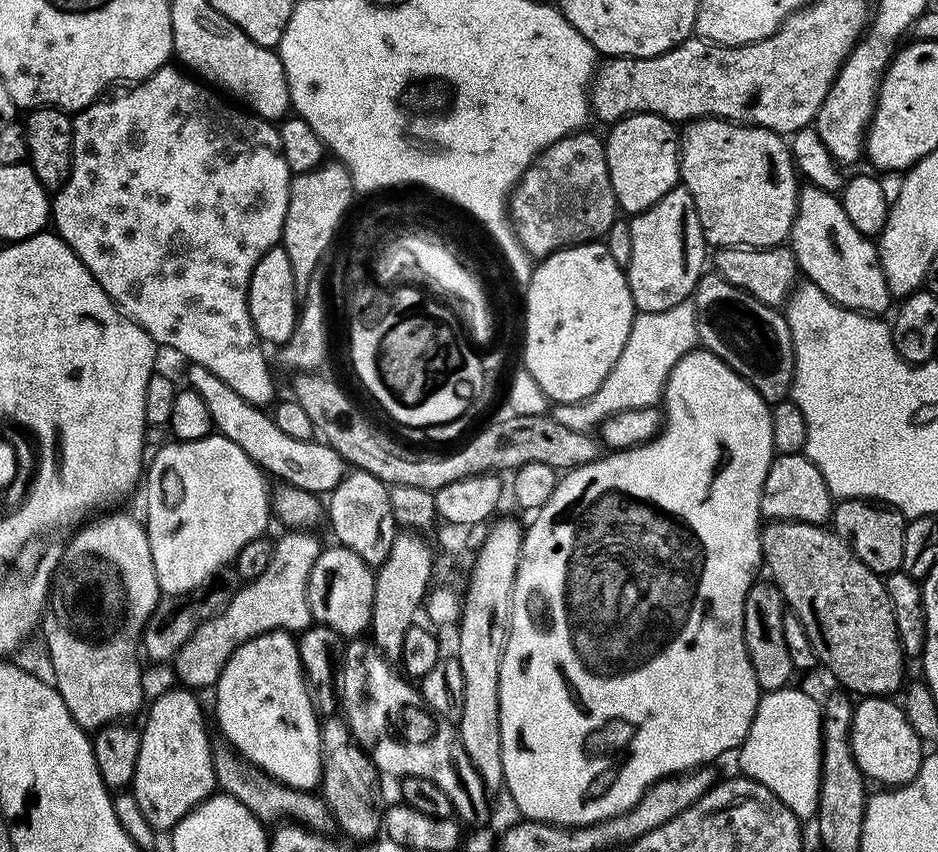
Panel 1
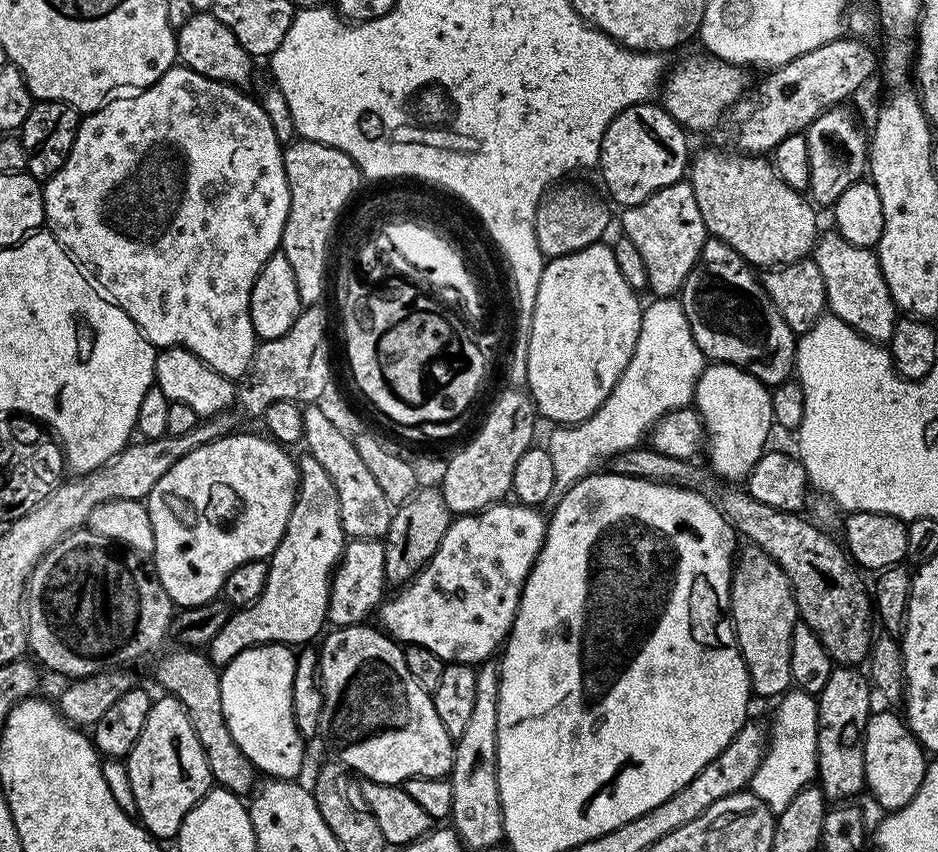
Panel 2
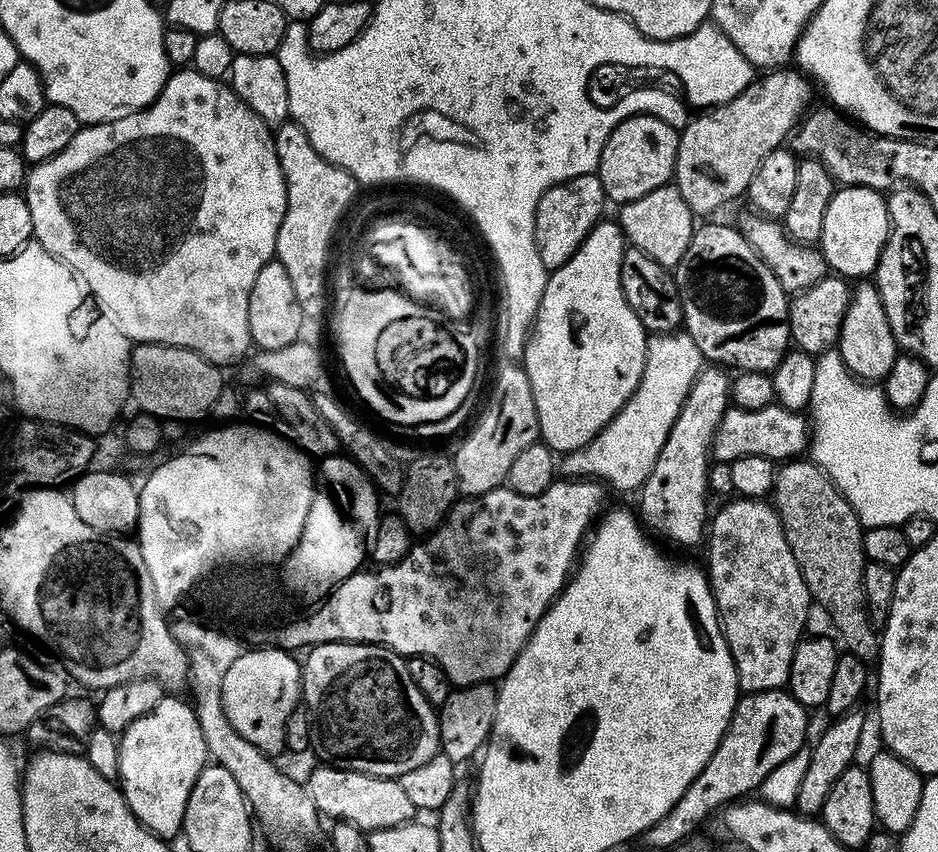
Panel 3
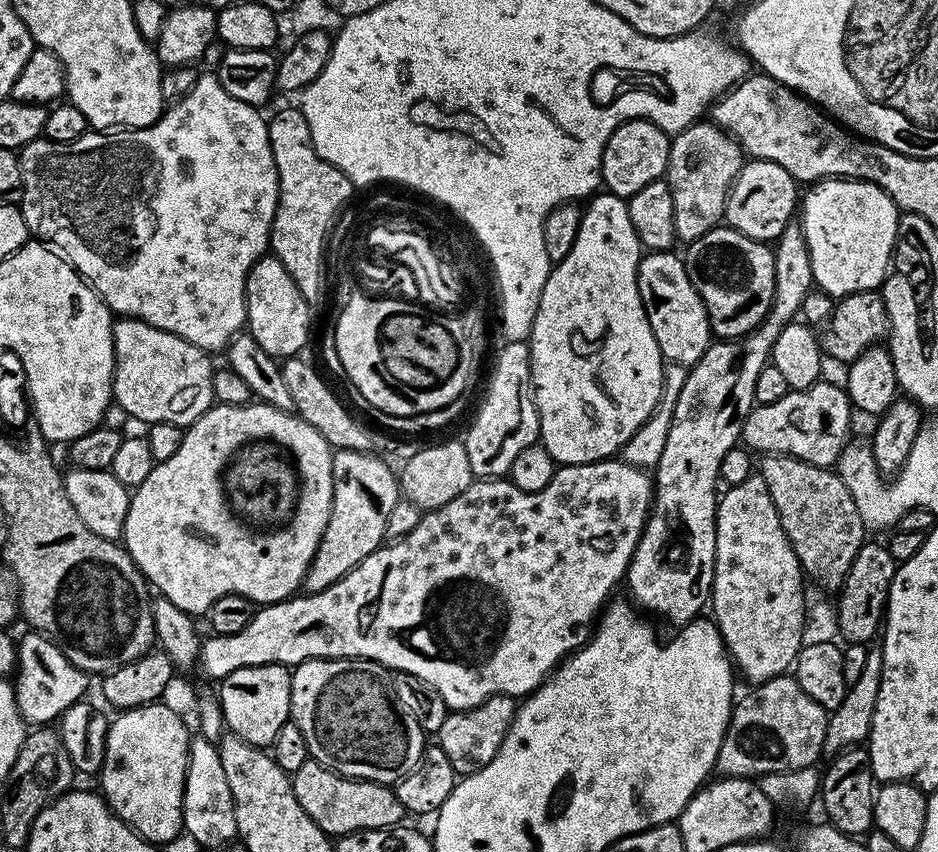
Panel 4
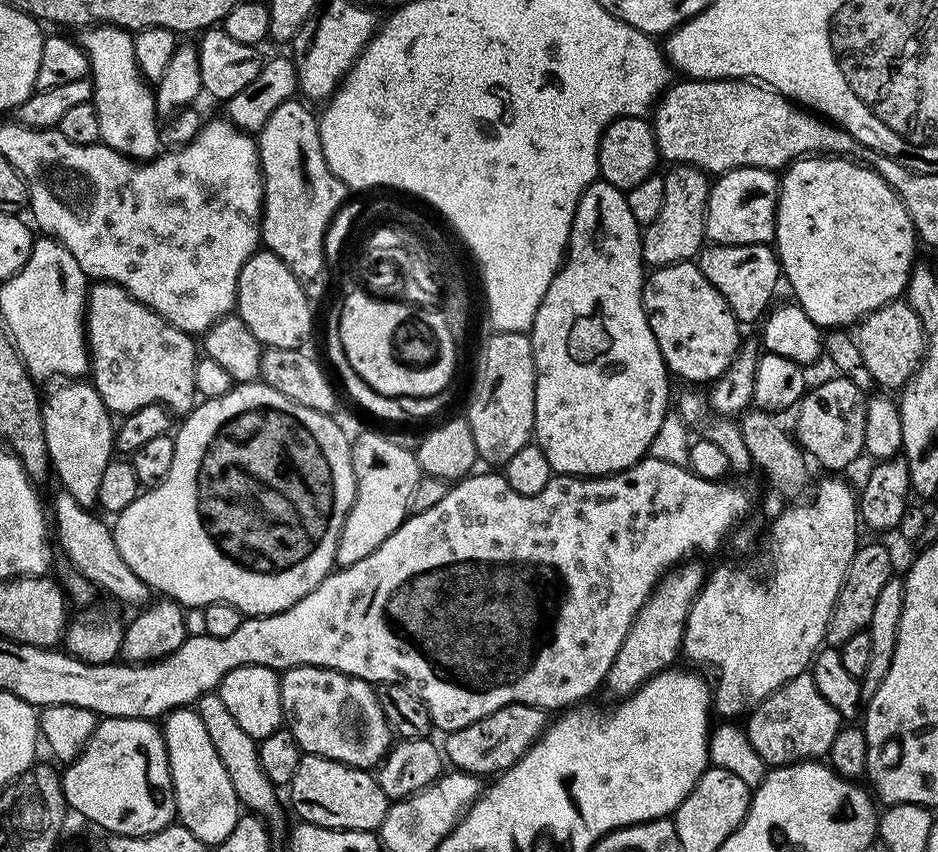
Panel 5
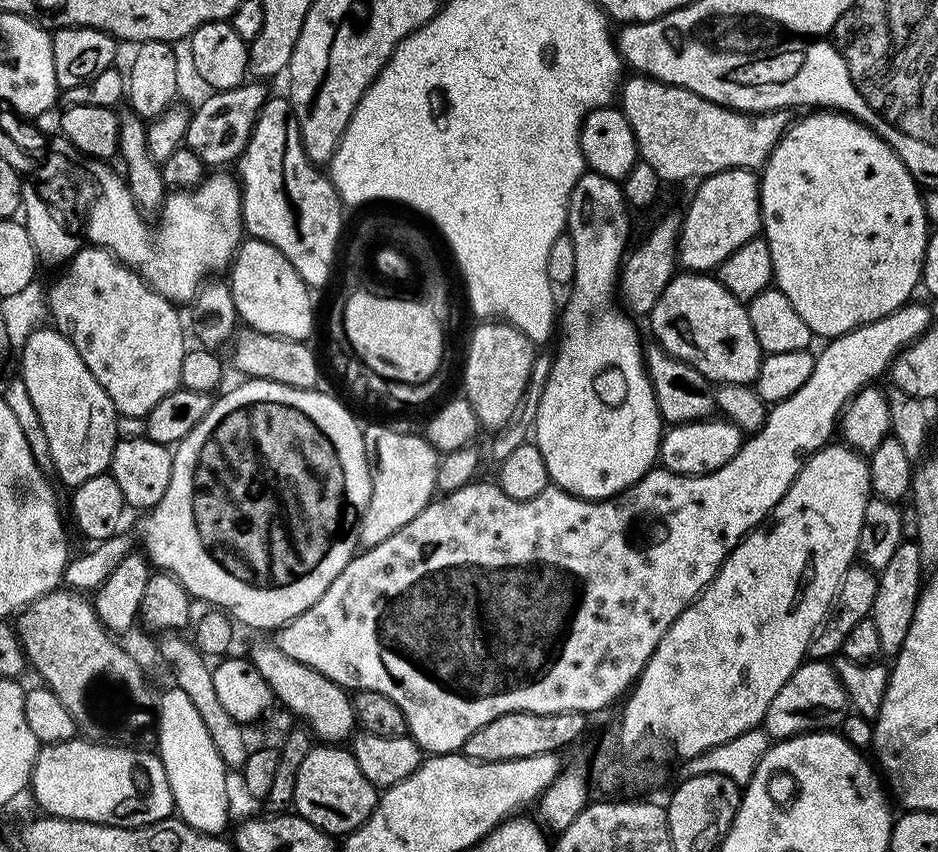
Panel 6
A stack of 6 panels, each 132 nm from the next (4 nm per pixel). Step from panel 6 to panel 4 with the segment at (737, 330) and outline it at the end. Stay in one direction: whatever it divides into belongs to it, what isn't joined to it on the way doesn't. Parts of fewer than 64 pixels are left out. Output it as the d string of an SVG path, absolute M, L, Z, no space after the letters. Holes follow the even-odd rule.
M645 251L640 257L640 265L636 268L638 278L638 294L642 298L642 306L646 310L646 318L650 322L650 330L654 330L654 338L658 342L658 350L668 364L680 364L689 369L706 354L706 350L714 342L712 327L706 314L706 306L694 290L694 282L690 282L690 274L686 274L683 255L675 251Z

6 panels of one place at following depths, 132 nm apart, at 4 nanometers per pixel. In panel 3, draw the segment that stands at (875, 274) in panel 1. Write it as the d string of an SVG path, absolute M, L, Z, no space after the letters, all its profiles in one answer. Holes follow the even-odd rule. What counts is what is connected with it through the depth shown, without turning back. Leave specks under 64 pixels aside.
M860 282L852 288L852 297L842 318L838 351L842 362L857 380L883 382L894 366L898 349L896 335L890 330L890 318L886 318L886 306L875 283Z

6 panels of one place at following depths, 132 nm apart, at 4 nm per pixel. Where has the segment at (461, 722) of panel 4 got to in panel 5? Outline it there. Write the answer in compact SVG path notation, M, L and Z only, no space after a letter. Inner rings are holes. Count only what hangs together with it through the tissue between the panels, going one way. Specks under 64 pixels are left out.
M529 704L502 706L494 710L494 714L486 714L486 718L470 722L470 726L462 726L462 730L447 733L443 737L442 752L455 771L492 778L514 766L518 758L525 756L536 745L536 739L544 733L549 723L549 713L543 708L535 708Z

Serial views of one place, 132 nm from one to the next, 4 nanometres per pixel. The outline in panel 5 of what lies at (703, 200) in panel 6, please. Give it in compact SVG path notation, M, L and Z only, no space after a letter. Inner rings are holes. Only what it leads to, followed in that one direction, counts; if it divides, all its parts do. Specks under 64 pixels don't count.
M735 168L711 181L704 215L704 235L714 244L766 244L776 238L780 182L771 168Z

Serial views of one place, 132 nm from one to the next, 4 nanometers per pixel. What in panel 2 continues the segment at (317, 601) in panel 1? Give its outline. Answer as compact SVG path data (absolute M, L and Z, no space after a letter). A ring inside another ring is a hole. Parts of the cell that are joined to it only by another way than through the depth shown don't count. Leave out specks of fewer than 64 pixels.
M358 538L349 539L344 545L344 552L340 555L340 562L336 565L335 572L332 573L332 583L328 589L328 618L329 625L345 628L351 624L362 624L369 619L368 615L375 613L381 607L386 593L384 588L389 587L386 578L386 550L383 539Z

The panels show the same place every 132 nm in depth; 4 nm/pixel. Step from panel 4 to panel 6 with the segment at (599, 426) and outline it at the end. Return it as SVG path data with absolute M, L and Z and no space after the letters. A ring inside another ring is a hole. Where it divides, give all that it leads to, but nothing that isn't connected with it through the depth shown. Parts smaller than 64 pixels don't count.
M591 170L578 178L570 194L566 225L567 235L572 235L572 293L558 320L562 332L564 328L564 341L552 356L552 369L538 402L534 443L542 450L549 481L583 500L608 500L620 495L642 479L660 455L662 421L644 366L646 348L640 345L640 336L631 324L629 313L619 307L612 308L611 304L618 292L620 265L629 247L628 215L630 209L624 201L624 189L617 181Z

